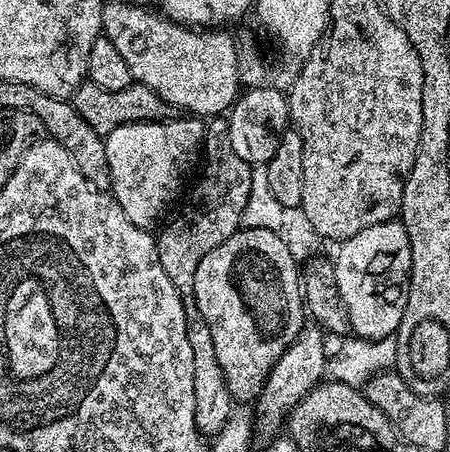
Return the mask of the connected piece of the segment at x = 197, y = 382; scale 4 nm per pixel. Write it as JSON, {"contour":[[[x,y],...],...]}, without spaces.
{"contour":[[[215,116],[206,123],[203,132],[203,150],[207,154],[207,167],[203,170],[203,179],[195,186],[191,194],[191,203],[164,228],[158,231],[155,247],[165,268],[165,276],[173,280],[173,288],[181,296],[185,308],[185,328],[189,336],[189,345],[193,351],[193,412],[195,427],[200,435],[214,436],[225,428],[233,409],[233,399],[225,384],[221,366],[217,364],[217,354],[213,352],[213,332],[205,324],[205,316],[197,308],[193,292],[193,276],[197,276],[197,264],[217,248],[229,236],[233,236],[243,225],[242,213],[249,202],[252,165],[237,152],[233,152],[233,143],[229,141],[229,124],[226,117]]]}

